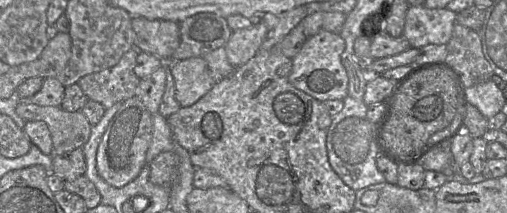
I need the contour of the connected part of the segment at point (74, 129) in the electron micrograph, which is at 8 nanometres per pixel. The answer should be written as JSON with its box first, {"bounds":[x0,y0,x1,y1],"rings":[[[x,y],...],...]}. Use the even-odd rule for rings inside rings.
{"bounds":[16,103,91,154],"rings":[[[18,103],[16,113],[26,122],[42,121],[48,125],[53,154],[82,148],[91,134],[91,124],[81,111],[67,112],[60,106]]]}

